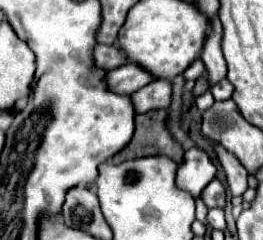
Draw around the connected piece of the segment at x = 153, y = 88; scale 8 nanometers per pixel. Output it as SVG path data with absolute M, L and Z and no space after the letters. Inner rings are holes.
M156 79L146 87L142 87L140 91L132 93L132 101L138 113L152 111L152 109L166 109L172 101L172 81Z

